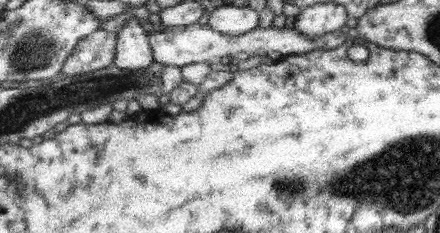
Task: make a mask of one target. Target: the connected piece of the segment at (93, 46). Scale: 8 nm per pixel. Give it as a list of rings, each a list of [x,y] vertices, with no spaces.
[[[101,28],[84,36],[66,58],[61,71],[70,78],[75,75],[86,75],[113,64],[118,51],[118,34]]]

